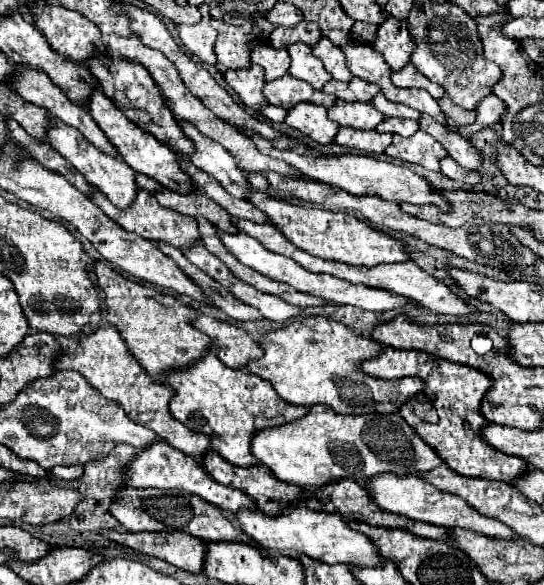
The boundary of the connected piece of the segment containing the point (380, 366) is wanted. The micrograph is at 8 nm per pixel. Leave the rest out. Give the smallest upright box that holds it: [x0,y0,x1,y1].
[363,347,527,483]

